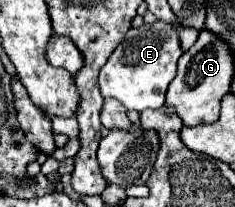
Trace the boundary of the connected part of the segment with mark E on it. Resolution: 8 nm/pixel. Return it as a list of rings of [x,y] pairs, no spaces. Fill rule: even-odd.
[[[154,21],[152,25],[142,25],[130,29],[116,51],[110,55],[106,65],[100,69],[100,91],[104,97],[118,99],[126,109],[158,109],[164,105],[164,95],[170,81],[176,77],[176,63],[184,49],[178,37],[178,25],[166,21]]]

